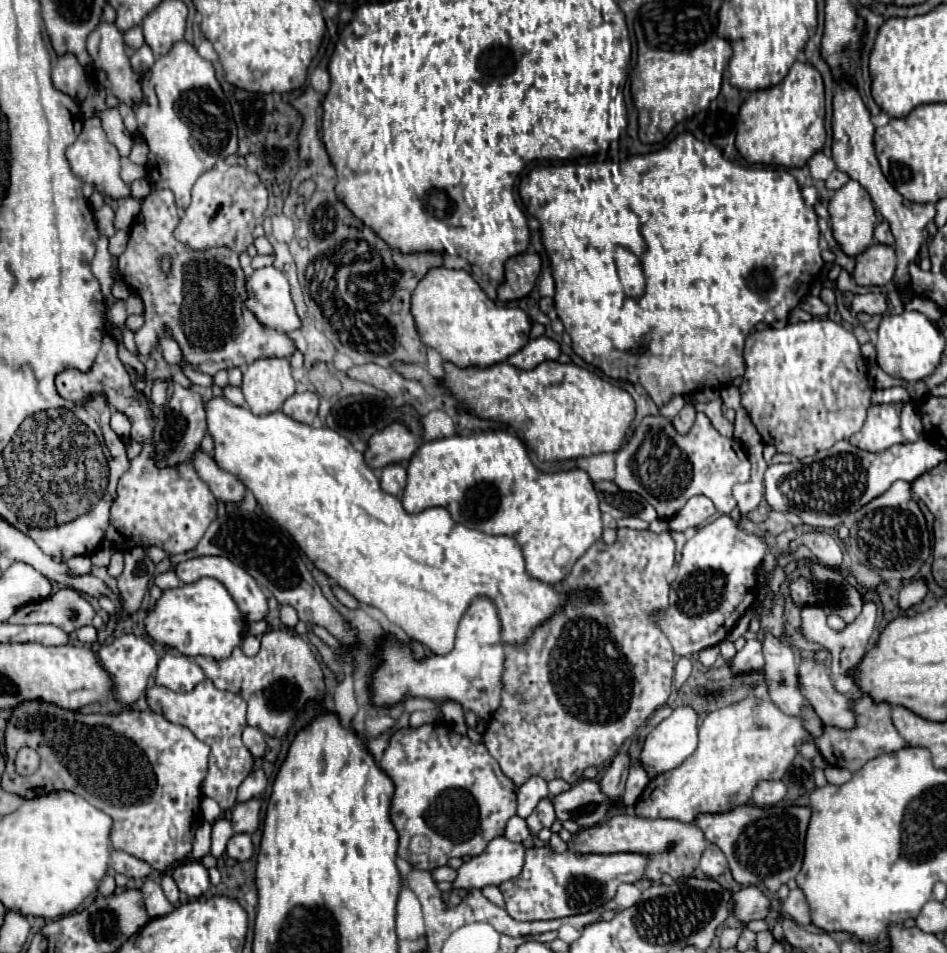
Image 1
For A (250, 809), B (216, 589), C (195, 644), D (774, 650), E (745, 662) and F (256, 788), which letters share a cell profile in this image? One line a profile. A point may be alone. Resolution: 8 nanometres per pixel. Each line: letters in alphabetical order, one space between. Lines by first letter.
A
B C
D
E
F

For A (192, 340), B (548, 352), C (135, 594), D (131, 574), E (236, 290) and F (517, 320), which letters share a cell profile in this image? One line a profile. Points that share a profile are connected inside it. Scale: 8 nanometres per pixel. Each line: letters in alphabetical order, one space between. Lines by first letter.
A E
B
C D
F

